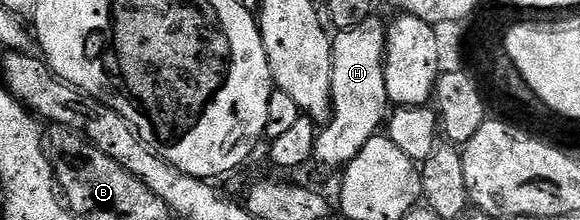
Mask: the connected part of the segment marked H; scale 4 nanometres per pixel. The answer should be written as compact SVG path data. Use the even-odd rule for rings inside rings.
M377 17L363 21L363 25L355 25L346 31L337 31L333 41L333 72L331 73L331 97L333 98L333 114L329 122L317 132L317 144L313 150L316 162L325 167L344 168L371 141L373 136L382 130L391 104L387 97L387 81L385 80L385 37L386 24L380 23Z

